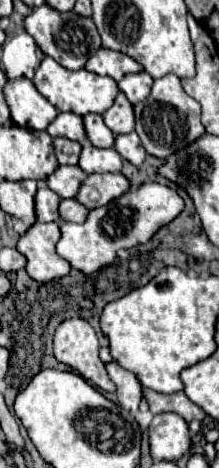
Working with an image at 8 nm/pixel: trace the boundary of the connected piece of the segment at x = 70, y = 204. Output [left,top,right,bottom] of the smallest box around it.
[59,199,89,223]

